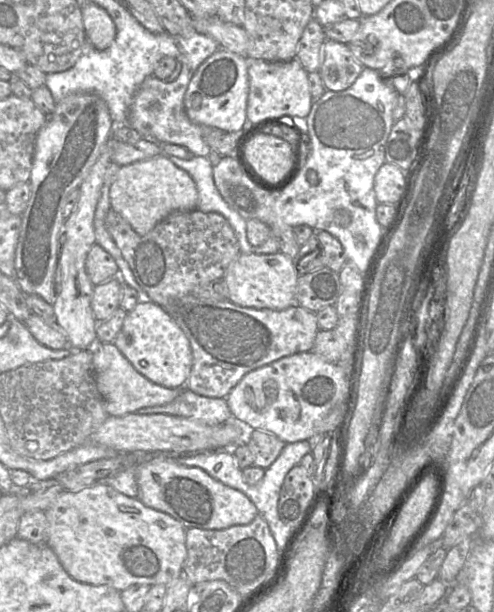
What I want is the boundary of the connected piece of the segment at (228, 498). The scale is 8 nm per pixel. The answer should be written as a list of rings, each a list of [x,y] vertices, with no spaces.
[[[155,454],[134,468],[139,488],[138,498],[148,507],[169,514],[183,526],[207,530],[226,529],[251,523],[259,514],[254,503],[241,491],[211,477],[199,467],[176,462],[174,454]]]

